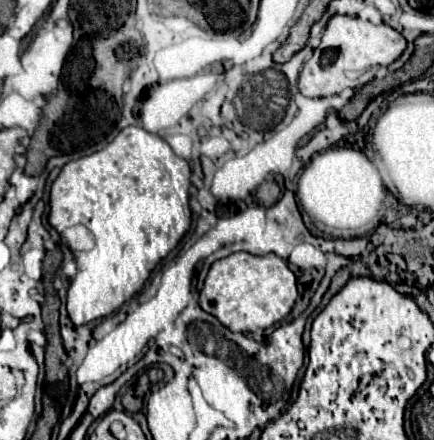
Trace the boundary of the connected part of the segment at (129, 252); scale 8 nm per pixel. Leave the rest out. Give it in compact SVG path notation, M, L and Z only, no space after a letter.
M126 127L122 129L114 141L110 141L102 151L86 155L76 161L68 161L60 175L54 179L50 189L50 213L48 223L62 233L76 223L86 225L94 237L96 245L92 251L76 253L78 273L70 281L68 289L68 315L74 325L88 325L96 319L104 319L112 315L124 301L136 295L152 269L160 259L164 259L186 235L192 223L192 211L188 205L188 189L190 189L190 165L188 161L174 155L170 145L142 127Z

